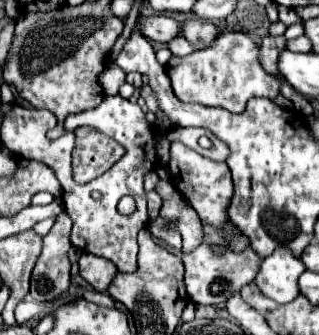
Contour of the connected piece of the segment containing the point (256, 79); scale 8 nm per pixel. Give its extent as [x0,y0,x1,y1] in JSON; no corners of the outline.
[166,31,278,113]

